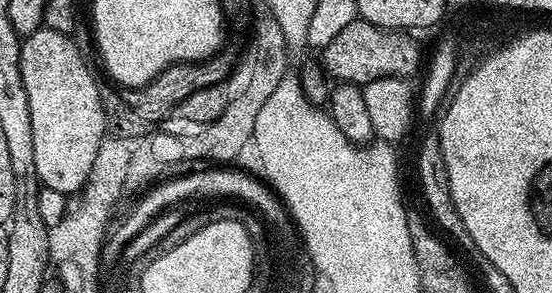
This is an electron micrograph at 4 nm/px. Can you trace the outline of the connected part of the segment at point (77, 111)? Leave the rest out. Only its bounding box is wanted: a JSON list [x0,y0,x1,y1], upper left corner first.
[21,26,107,194]

